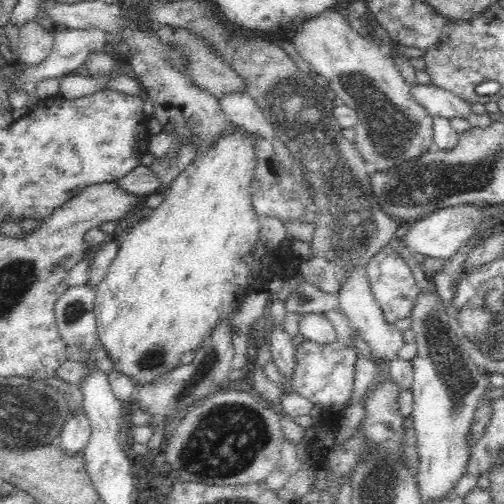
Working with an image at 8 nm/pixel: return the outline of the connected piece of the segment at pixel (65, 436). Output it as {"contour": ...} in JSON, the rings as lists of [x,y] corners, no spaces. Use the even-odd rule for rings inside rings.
{"contour":[[[78,412],[76,416],[68,417],[60,431],[61,443],[58,445],[65,454],[76,456],[83,454],[91,436],[91,425],[88,416]]]}

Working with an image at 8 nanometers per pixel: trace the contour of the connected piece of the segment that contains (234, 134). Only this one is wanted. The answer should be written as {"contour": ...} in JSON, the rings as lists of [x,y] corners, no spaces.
{"contour":[[[234,127],[227,135],[218,137],[217,141],[210,145],[209,152],[197,154],[196,158],[192,160],[192,164],[182,170],[171,184],[161,191],[164,200],[154,210],[152,216],[138,221],[128,230],[121,229],[114,234],[118,243],[117,255],[110,264],[106,276],[93,288],[95,294],[94,316],[99,342],[107,351],[108,358],[110,357],[113,361],[114,369],[130,376],[138,385],[153,381],[164,373],[174,372],[180,366],[181,357],[190,350],[196,350],[212,328],[220,322],[222,316],[231,314],[233,311],[237,312],[240,308],[241,299],[248,288],[248,278],[252,276],[255,247],[260,244],[260,225],[257,221],[258,215],[253,208],[252,191],[250,191],[252,176],[256,170],[256,157],[254,157],[254,143],[248,139],[248,136],[256,138],[257,134],[246,131],[244,127]]]}

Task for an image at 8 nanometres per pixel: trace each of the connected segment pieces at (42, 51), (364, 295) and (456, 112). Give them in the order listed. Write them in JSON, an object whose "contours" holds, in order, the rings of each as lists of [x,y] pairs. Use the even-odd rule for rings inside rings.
{"contours":[[[[34,19],[19,28],[19,47],[16,51],[19,65],[38,66],[52,50],[54,29],[44,29]]],[[[364,267],[352,268],[346,278],[340,284],[340,310],[349,320],[349,326],[353,330],[357,330],[357,334],[362,337],[362,340],[370,346],[372,354],[374,355],[373,362],[377,364],[377,374],[380,374],[381,365],[376,361],[376,358],[387,358],[394,360],[398,358],[398,352],[403,348],[405,340],[403,339],[403,332],[394,325],[386,323],[386,319],[382,316],[382,309],[376,303],[374,295],[370,288],[368,275]]],[[[416,84],[411,87],[412,98],[423,106],[430,116],[466,118],[471,127],[487,127],[496,116],[489,113],[476,114],[470,109],[471,104],[459,96],[434,85]]]]}

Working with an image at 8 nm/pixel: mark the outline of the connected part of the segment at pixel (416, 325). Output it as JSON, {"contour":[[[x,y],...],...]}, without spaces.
{"contour":[[[432,284],[428,289],[426,293],[419,291],[409,316],[417,346],[416,355],[411,360],[411,391],[414,397],[412,417],[420,458],[415,478],[422,503],[441,501],[464,476],[472,450],[469,436],[474,413],[479,406],[480,395],[488,386],[492,386],[490,378],[478,365],[465,358],[459,338],[451,327],[447,308]]]}

